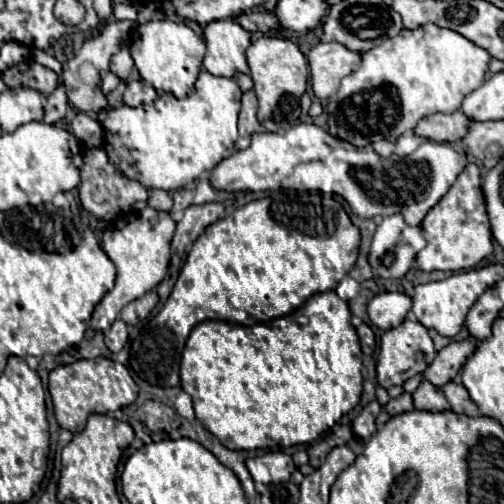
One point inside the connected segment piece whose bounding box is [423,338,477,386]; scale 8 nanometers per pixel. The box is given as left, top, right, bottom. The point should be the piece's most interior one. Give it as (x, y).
(448, 363)

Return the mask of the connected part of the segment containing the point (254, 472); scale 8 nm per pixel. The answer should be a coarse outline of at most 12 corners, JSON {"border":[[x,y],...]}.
{"border":[[285,452],[247,460],[255,482],[291,478],[295,462]]}

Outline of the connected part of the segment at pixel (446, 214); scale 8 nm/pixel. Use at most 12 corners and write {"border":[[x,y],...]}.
{"border":[[465,166],[427,212],[425,272],[469,270],[493,252],[481,170]]}

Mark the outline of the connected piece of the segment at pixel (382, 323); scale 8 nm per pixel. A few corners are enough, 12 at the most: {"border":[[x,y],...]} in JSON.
{"border":[[377,294],[367,304],[369,320],[391,330],[407,318],[411,298]]}

